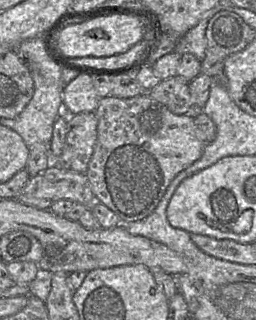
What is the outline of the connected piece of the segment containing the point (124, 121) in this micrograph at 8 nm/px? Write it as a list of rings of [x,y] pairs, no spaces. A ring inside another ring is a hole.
[[[148,92],[131,98],[108,95],[100,99],[95,113],[98,119],[97,141],[85,173],[95,201],[110,208],[120,221],[142,220],[155,210],[175,176],[203,154],[205,142],[198,136],[193,113],[174,114]]]

